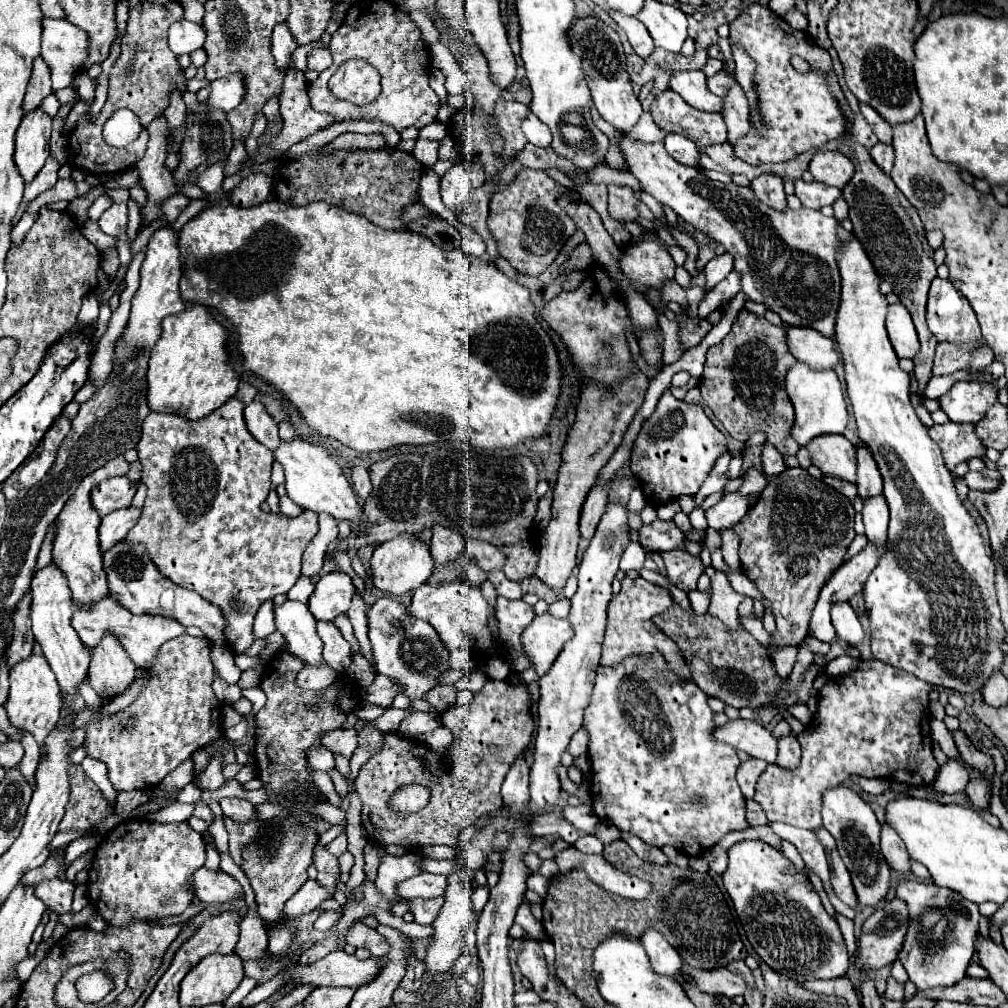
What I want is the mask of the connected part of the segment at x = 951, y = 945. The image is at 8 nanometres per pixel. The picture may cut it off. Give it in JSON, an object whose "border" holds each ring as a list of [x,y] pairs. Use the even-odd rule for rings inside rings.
{"border":[[[910,880],[900,882],[896,894],[900,900],[906,902],[910,912],[906,942],[898,952],[898,960],[906,968],[910,982],[914,982],[916,990],[952,986],[960,982],[966,976],[970,958],[974,956],[974,940],[978,934],[978,920],[980,920],[978,906],[950,888],[940,888],[936,884],[924,884],[924,882],[910,882]],[[932,910],[940,912],[948,920],[946,926],[930,926],[928,912]]]}

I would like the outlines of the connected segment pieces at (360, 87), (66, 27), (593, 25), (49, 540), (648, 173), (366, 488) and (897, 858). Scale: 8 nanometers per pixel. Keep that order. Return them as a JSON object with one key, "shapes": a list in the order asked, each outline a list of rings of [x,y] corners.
{"shapes":[[[[352,58],[342,64],[330,78],[330,90],[342,100],[362,106],[378,98],[380,78],[374,66],[362,62],[360,58]]],[[[42,20],[42,58],[52,72],[52,88],[60,90],[72,84],[82,60],[86,58],[88,38],[80,28],[66,20]]],[[[596,16],[576,18],[574,26],[570,26],[570,46],[574,46],[574,54],[582,58],[582,72],[586,74],[586,84],[590,86],[590,96],[600,116],[618,130],[628,132],[630,128],[634,128],[642,114],[642,106],[632,92],[632,84],[624,68],[626,56],[616,30],[612,30]]],[[[51,524],[48,527],[45,539],[42,543],[38,555],[38,560],[34,568],[35,572],[44,568],[44,566],[47,566],[52,561],[52,544],[53,544],[54,536],[55,536],[55,532],[53,528],[53,524]]],[[[622,134],[616,142],[624,154],[628,172],[634,172],[640,180],[642,192],[648,192],[660,204],[670,206],[684,222],[708,234],[714,244],[724,246],[724,250],[734,256],[734,270],[742,274],[742,292],[746,292],[750,300],[762,302],[766,308],[778,312],[786,326],[806,326],[828,338],[834,336],[834,322],[840,304],[840,272],[834,260],[834,252],[840,240],[836,234],[838,220],[834,216],[826,218],[820,210],[810,208],[776,212],[764,202],[756,200],[750,188],[740,188],[734,182],[714,182],[698,170],[678,164],[674,158],[670,158],[662,142],[640,142],[628,138],[626,134]]],[[[352,468],[352,486],[362,500],[370,496],[372,484],[370,484],[370,474],[366,468]]],[[[882,826],[882,854],[886,858],[886,862],[890,864],[892,870],[896,872],[910,872],[910,856],[906,852],[906,846],[902,842],[902,838],[898,834],[894,834],[894,830],[890,826]]]]}

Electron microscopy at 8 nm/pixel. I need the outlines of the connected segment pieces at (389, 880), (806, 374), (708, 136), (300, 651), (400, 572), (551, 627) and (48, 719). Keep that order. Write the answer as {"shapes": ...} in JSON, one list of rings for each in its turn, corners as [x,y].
{"shapes":[[[[384,854],[382,860],[380,860],[380,866],[378,866],[378,878],[376,878],[376,886],[380,890],[380,894],[384,898],[388,898],[390,902],[398,902],[398,894],[396,894],[396,884],[418,874],[422,856],[420,854],[404,854],[400,858],[396,856],[390,856],[390,854]]],[[[796,362],[786,372],[786,392],[796,410],[796,420],[790,430],[792,438],[804,446],[820,434],[842,434],[848,424],[848,410],[844,402],[842,384],[834,370],[810,370],[804,362]]],[[[670,88],[654,98],[650,114],[658,128],[668,134],[682,134],[690,138],[698,148],[724,144],[728,136],[722,114],[694,110],[682,100],[682,96],[678,96]]],[[[286,600],[274,608],[276,630],[288,642],[288,650],[306,664],[322,662],[322,640],[316,634],[316,620],[302,602]]],[[[400,534],[394,540],[376,546],[374,556],[370,560],[370,568],[372,568],[374,586],[378,590],[382,590],[390,596],[402,596],[410,590],[416,590],[430,578],[434,560],[432,560],[430,548],[420,538],[412,538],[410,534]]],[[[548,614],[538,616],[522,632],[522,650],[528,654],[538,676],[544,676],[558,658],[562,646],[574,636],[568,620],[558,620]]],[[[32,654],[28,660],[16,664],[10,670],[10,696],[8,702],[4,704],[8,712],[8,720],[12,722],[12,726],[30,732],[36,738],[41,754],[45,753],[46,734],[50,734],[54,722],[58,722],[60,718],[60,706],[62,706],[62,698],[58,698],[58,682],[44,656]]]]}

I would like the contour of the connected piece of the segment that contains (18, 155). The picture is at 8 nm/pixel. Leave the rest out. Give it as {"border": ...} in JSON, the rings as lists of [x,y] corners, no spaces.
{"border":[[[40,108],[32,110],[22,118],[22,124],[16,132],[14,164],[24,182],[32,182],[36,174],[42,170],[50,154],[48,146],[50,134],[52,134],[52,118],[46,116]]]}

